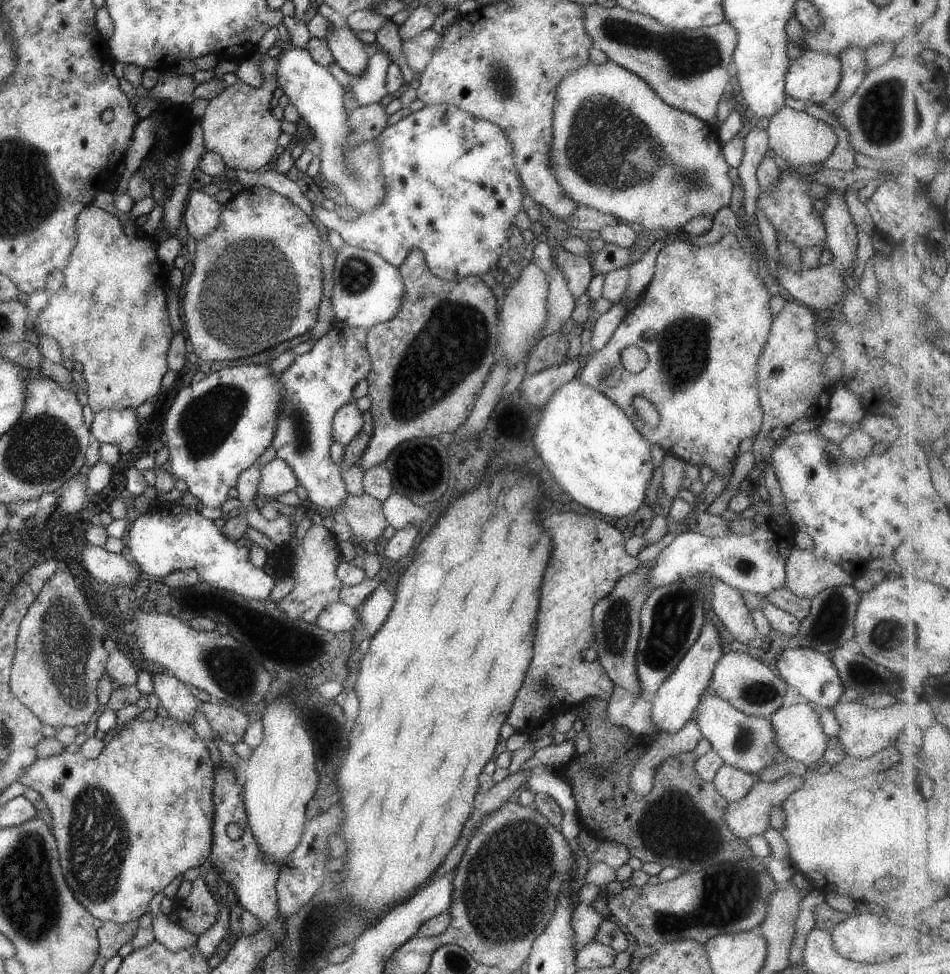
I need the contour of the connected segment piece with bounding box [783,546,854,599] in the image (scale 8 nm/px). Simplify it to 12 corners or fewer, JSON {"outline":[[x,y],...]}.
{"outline":[[794,546],[784,564],[786,589],[810,599],[854,578]]}

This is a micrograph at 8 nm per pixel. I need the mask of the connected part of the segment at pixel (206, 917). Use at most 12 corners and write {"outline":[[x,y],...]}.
{"outline":[[201,877],[167,916],[198,936],[215,922],[220,906]]}

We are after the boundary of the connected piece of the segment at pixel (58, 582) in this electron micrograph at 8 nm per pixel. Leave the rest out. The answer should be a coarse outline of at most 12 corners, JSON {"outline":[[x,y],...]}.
{"outline":[[59,565],[18,626],[10,691],[85,725],[108,653]]}

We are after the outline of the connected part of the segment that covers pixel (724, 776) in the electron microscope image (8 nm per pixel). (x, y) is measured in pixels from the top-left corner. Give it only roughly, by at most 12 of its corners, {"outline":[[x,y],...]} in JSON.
{"outline":[[724,763],[712,783],[730,803],[744,797],[758,777]]}

